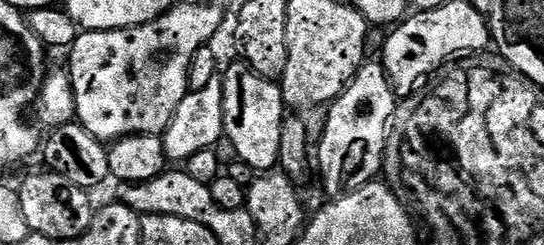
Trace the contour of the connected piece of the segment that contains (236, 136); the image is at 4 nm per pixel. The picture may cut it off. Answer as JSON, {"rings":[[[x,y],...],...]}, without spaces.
{"rings":[[[237,63],[228,70],[223,70],[222,80],[224,90],[222,91],[222,115],[224,116],[224,137],[232,144],[232,149],[239,160],[247,163],[255,171],[272,171],[279,166],[278,146],[282,140],[282,123],[286,116],[284,103],[284,92],[280,90],[275,81],[268,81],[264,77],[252,72],[249,65]]]}

